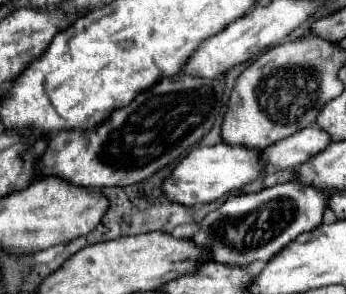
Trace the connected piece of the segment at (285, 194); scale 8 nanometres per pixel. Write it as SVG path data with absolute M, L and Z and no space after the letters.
M295 179L277 183L259 193L231 195L217 211L203 219L201 231L193 237L193 241L205 247L211 261L217 263L235 263L239 267L255 261L267 263L271 255L279 253L297 235L319 227L323 211L327 209L327 195L327 191L303 185Z

